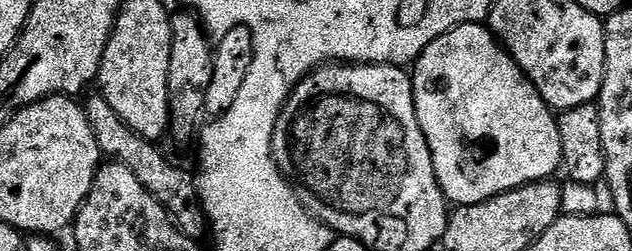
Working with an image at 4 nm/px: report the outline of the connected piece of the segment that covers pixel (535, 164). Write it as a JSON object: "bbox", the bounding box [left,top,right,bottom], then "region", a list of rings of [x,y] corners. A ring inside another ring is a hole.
{"bbox":[411,23,563,207],"region":[[[466,23],[465,25],[457,25],[453,29],[449,29],[449,33],[437,37],[437,41],[433,41],[433,45],[426,47],[419,54],[419,58],[415,60],[411,84],[415,90],[417,121],[421,125],[421,133],[425,133],[425,141],[431,150],[433,169],[437,173],[439,187],[452,204],[468,207],[469,205],[484,203],[486,199],[492,199],[506,191],[523,187],[526,183],[541,183],[550,180],[554,176],[551,174],[555,170],[558,172],[562,168],[563,150],[561,149],[558,118],[553,114],[551,108],[547,106],[547,103],[541,97],[541,93],[537,93],[537,89],[532,85],[531,80],[527,78],[527,74],[517,66],[515,58],[496,39],[494,33],[491,32],[490,26],[483,23]]]}

